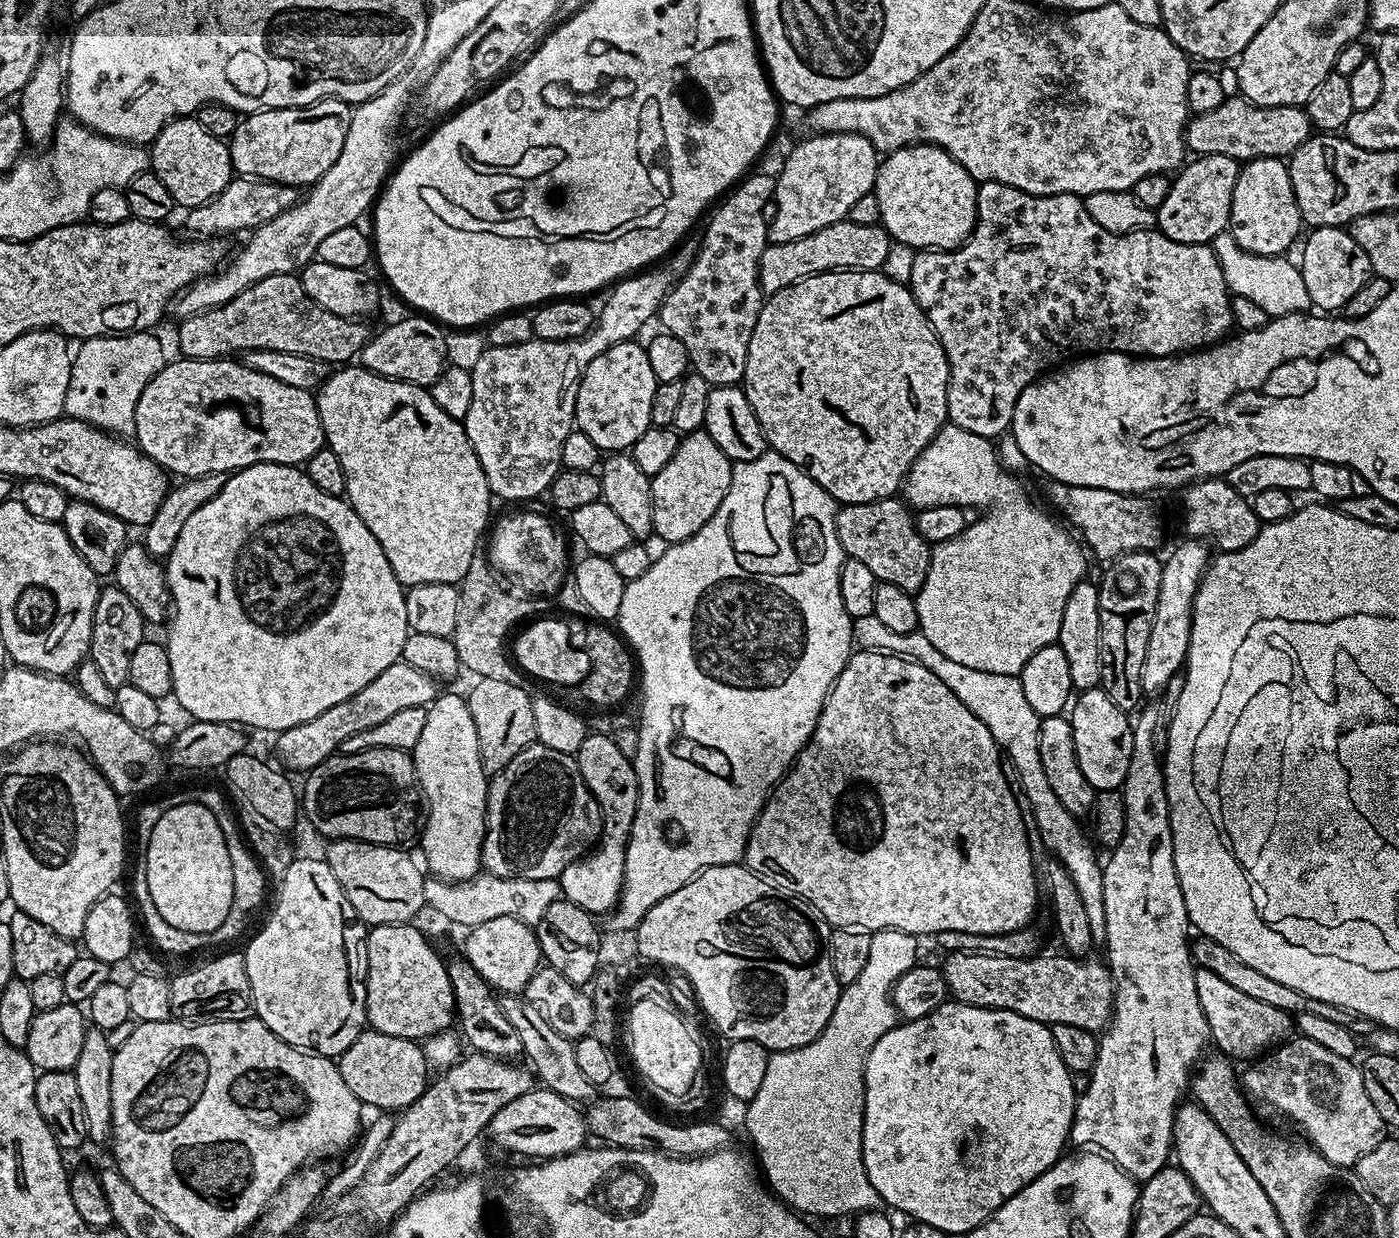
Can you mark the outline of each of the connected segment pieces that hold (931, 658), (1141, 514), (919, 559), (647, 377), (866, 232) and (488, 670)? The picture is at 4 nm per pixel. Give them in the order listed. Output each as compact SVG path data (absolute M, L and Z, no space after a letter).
M867 616L866 618L858 618L857 620L852 621L852 639L854 641L855 647L857 649L863 650L865 652L886 652L893 656L905 656L908 660L913 660L914 662L918 662L922 666L926 666L926 670L930 670L930 674L938 674L938 678L942 678L942 682L946 682L946 686L950 686L950 690L954 690L954 694L958 694L958 698L962 702L962 706L966 706L966 710L970 710L970 714L974 714L974 718L978 718L978 722L982 722L985 726L990 730L990 734L994 738L994 742L996 743L996 747L1000 749L1001 753L1006 757L1007 763L1011 765L1013 764L1016 767L1016 772L1020 775L1020 788L1019 791L1022 793L1024 791L1023 799L1026 801L1028 799L1028 804L1032 807L1032 816L1030 812L1030 820L1036 823L1036 832L1040 835L1040 840L1045 844L1046 847L1049 848L1051 855L1055 857L1055 859L1060 861L1062 866L1066 866L1066 870L1070 874L1070 878L1074 878L1074 886L1078 886L1078 895L1082 898L1082 907L1086 910L1086 918L1090 922L1090 934L1092 935L1093 941L1100 942L1104 940L1104 931L1106 930L1106 914L1104 913L1104 895L1102 894L1102 886L1104 885L1104 869L1102 867L1101 861L1098 859L1096 861L1096 852L1092 849L1093 841L1089 839L1087 840L1084 837L1084 832L1080 829L1081 821L1070 814L1070 810L1066 810L1066 806L1062 806L1062 802L1058 802L1058 798L1054 795L1054 790L1050 790L1050 782L1046 782L1046 774L1042 771L1042 758L1038 758L1038 730L1040 729L1040 721L1041 716L1030 707L1030 702L1026 702L1026 694L1022 690L1022 682L1020 681L1019 676L1007 676L1006 674L986 674L986 670L970 670L970 666L961 666L958 662L952 661L951 658L946 658L946 654L942 654L942 650L937 650L933 644L930 642L930 638L926 638L924 633L917 630L915 632L911 632L910 634L894 634L894 630L886 630L886 625L883 624L881 620L877 618L877 616Z
M1045 479L1044 492L1048 500L1080 531L1079 539L1092 547L1096 556L1111 562L1125 552L1156 550L1164 536L1160 516L1147 504L1147 499L1136 494L1102 490L1090 486L1070 486L1057 480Z
M889 498L837 507L836 533L845 557L858 558L858 562L864 563L876 575L879 583L902 586L902 590L915 594L926 582L932 548L922 534L918 534L913 513L903 499Z
M636 340L610 346L586 366L578 386L575 427L604 454L620 454L631 450L641 434L652 427L650 406L654 406L654 390L658 381L650 366L647 347Z
M845 218L814 234L806 234L806 238L798 238L794 242L769 244L760 259L760 288L765 294L771 294L794 282L805 280L808 276L817 276L820 272L875 272L883 269L886 252L890 250L893 242L892 237L880 224L858 226Z
M487 551L476 555L478 560L471 560L466 578L460 583L457 625L451 637L459 662L466 672L474 673L479 679L497 679L498 682L509 682L514 686L526 686L527 677L509 658L506 647L506 634L513 631L512 626L520 618L520 600L497 584Z

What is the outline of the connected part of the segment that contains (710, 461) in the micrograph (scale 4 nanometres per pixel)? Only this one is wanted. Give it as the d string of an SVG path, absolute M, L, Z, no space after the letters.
M706 431L689 432L681 439L678 450L658 475L651 477L652 505L654 506L654 522L652 531L661 536L668 544L681 544L686 538L698 534L710 518L714 518L714 510L722 506L722 498L726 498L733 461L729 460L722 450L710 438Z

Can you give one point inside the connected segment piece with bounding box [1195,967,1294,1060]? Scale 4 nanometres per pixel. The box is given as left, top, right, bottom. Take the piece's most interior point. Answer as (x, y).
(1241, 1027)

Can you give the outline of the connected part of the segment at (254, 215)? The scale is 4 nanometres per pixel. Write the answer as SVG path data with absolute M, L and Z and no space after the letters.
M234 178L226 186L226 190L222 190L222 194L216 199L211 200L208 204L203 204L197 208L191 209L187 213L188 228L193 237L208 238L213 234L224 234L220 232L244 232L255 230L260 225L270 222L274 218L278 218L280 212L285 212L288 208L293 208L298 199L298 192L295 187L281 186L279 184L270 184L266 180L254 180L251 178Z

